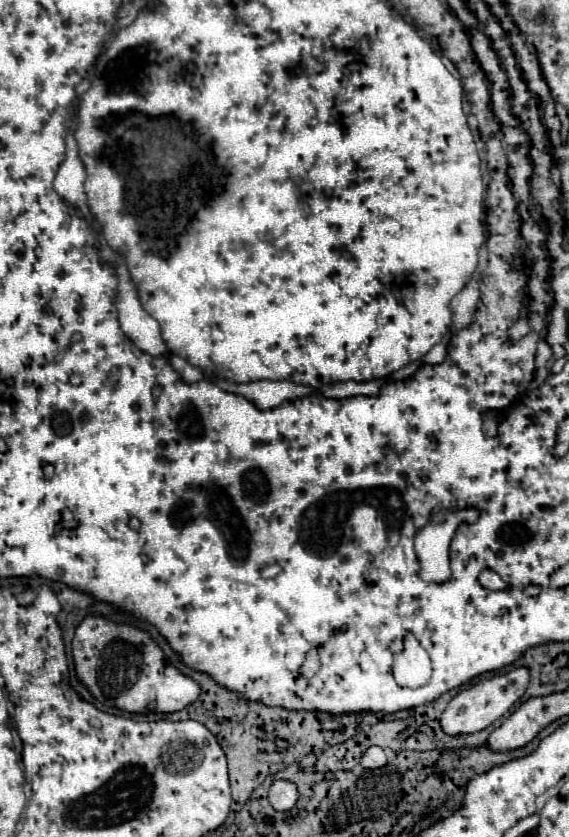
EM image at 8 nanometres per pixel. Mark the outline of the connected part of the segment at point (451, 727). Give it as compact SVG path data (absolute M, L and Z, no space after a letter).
M525 667L513 669L505 675L495 675L489 679L483 679L477 685L471 685L471 689L459 691L447 705L447 709L441 715L441 729L449 735L467 735L467 733L477 733L485 729L487 725L503 717L519 699L523 697L525 689L529 683L529 671Z

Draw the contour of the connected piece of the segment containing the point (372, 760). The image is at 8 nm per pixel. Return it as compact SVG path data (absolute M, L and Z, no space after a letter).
M369 747L361 757L361 765L365 769L379 769L381 765L387 765L387 755L381 747Z

